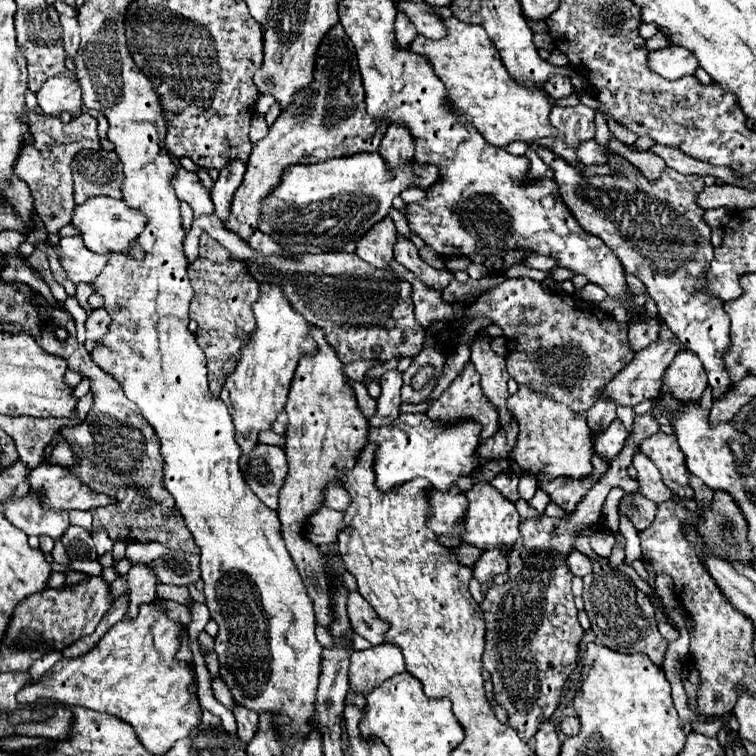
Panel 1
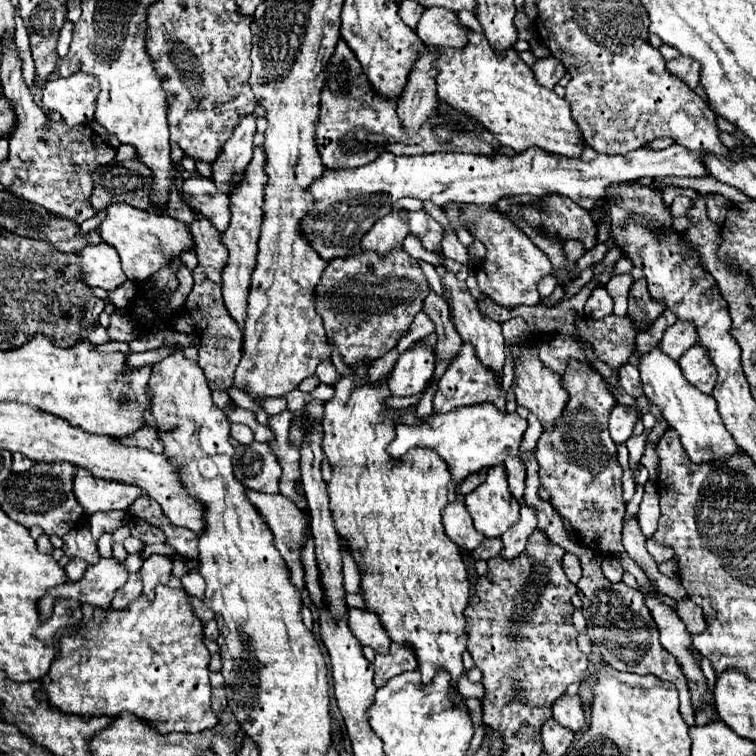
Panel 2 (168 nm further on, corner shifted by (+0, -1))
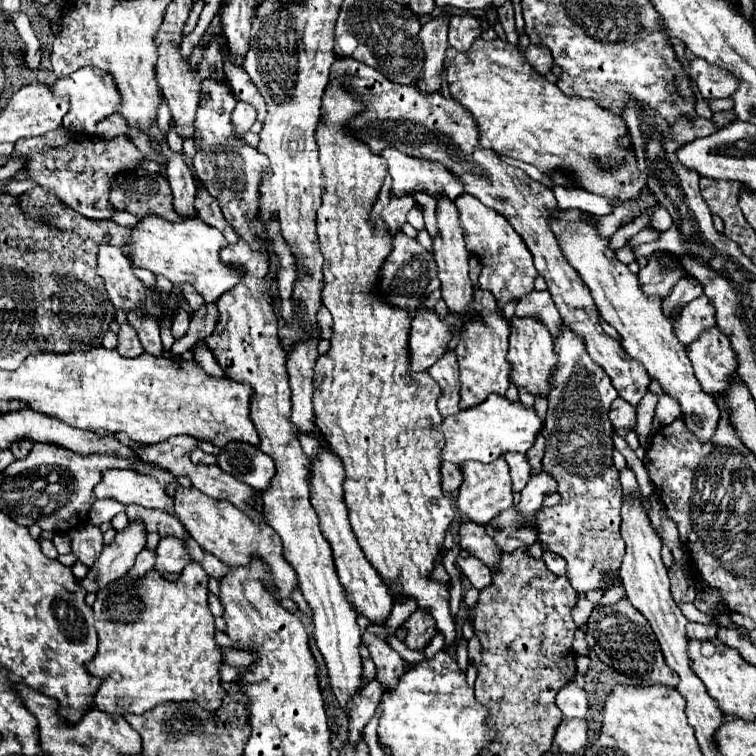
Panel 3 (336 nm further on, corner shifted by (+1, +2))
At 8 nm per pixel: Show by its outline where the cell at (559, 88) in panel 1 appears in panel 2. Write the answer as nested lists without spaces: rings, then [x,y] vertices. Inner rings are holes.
[[[553,56],[537,59],[537,63],[531,69],[533,69],[539,85],[543,85],[547,89],[553,89],[559,83],[559,79],[567,73],[563,63]]]

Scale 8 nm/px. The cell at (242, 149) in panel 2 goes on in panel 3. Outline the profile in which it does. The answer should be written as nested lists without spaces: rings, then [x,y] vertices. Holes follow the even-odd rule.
[[[240,100],[240,102],[236,104],[234,112],[232,112],[232,124],[234,124],[234,128],[236,128],[238,138],[242,138],[242,136],[250,130],[250,126],[252,126],[254,122],[256,122],[256,108],[254,108],[252,104]]]

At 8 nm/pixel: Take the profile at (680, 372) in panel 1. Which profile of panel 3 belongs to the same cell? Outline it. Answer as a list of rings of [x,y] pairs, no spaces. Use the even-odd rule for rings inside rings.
[[[718,326],[704,330],[690,346],[686,346],[686,352],[702,390],[708,394],[730,388],[732,380],[738,376],[738,358],[730,340],[726,340]]]

